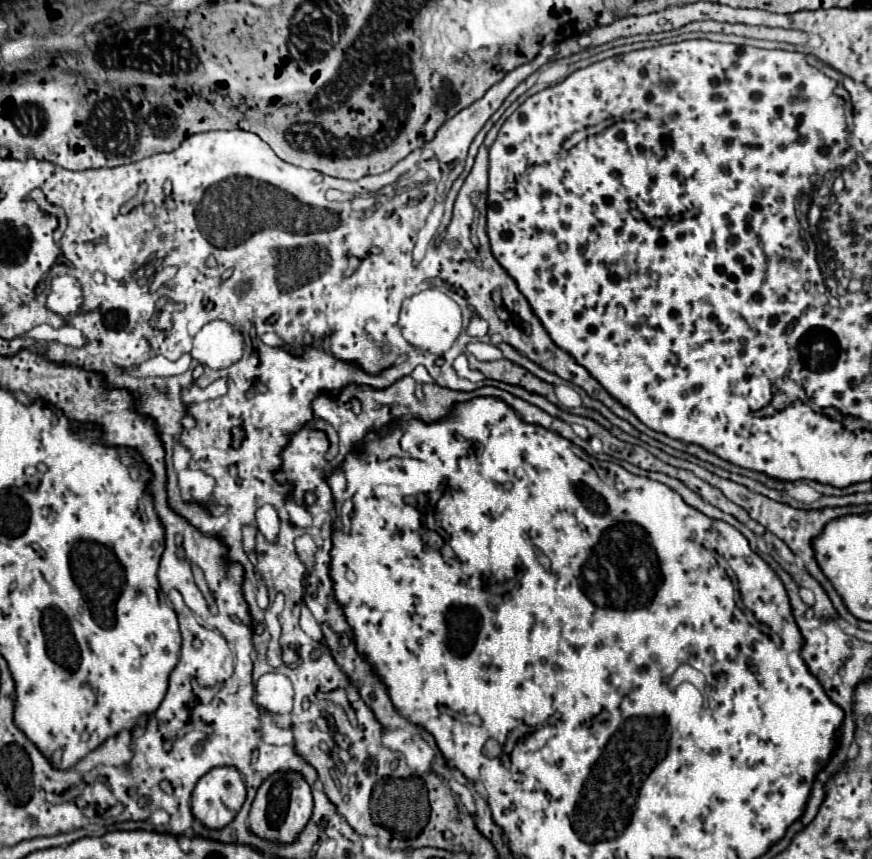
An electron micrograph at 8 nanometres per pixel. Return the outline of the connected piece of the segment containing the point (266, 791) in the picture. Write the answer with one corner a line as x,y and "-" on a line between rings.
274,773
270,775
258,789
256,799
250,809
250,829
252,833
264,837
264,839
274,839
274,841
294,841
300,829
308,823
312,815
312,789
308,781
300,773

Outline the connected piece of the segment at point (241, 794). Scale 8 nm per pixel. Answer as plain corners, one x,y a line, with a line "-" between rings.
236,767
210,769
192,793
192,813
210,829
226,827
246,799
244,777

